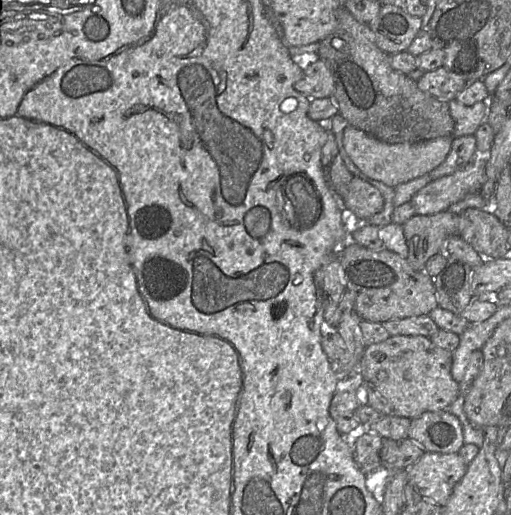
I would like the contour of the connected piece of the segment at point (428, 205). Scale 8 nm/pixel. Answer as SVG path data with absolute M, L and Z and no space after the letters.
M476 155L453 174L431 180L411 199L415 214L432 215L445 210L467 194L479 192L486 181L485 157Z

